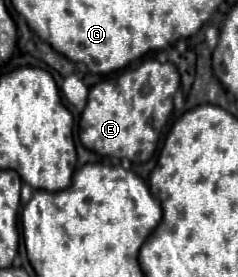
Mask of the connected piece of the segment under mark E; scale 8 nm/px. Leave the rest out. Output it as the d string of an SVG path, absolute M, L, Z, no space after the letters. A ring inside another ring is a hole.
M146 58L138 68L124 70L122 74L118 74L114 78L106 78L106 80L94 84L90 88L86 108L82 110L82 116L78 122L80 142L86 148L96 150L106 156L118 156L118 158L126 156L130 162L146 162L154 154L158 138L160 138L164 126L168 124L168 118L172 114L172 96L178 90L178 86L180 86L180 74L178 74L176 66L172 62L158 62L156 58ZM144 86L150 88L148 94L142 94Z

